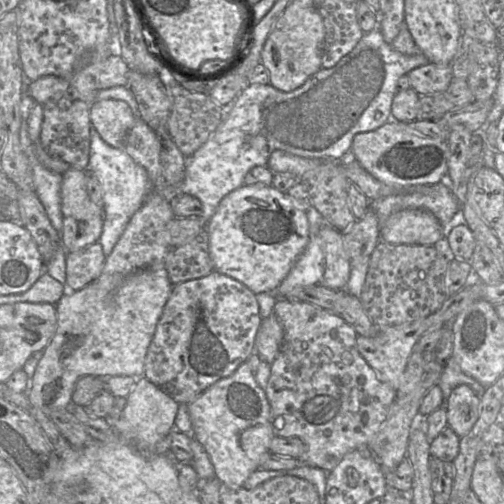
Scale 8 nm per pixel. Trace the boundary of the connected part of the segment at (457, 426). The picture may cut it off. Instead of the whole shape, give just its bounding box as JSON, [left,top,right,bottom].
[445,384,481,438]

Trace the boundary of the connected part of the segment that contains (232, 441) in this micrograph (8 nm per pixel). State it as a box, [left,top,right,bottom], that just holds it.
[188,362,275,486]

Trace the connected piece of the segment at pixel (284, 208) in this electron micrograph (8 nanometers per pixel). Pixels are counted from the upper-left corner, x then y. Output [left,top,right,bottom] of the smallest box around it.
[206,183,309,295]

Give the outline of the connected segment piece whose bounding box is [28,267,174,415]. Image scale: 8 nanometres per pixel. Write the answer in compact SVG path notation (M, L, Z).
M162 267L140 269L126 277L102 274L73 294L63 295L55 305L55 333L30 379L31 406L46 415L62 408L71 409L72 393L82 376L143 377L146 353L173 286Z

